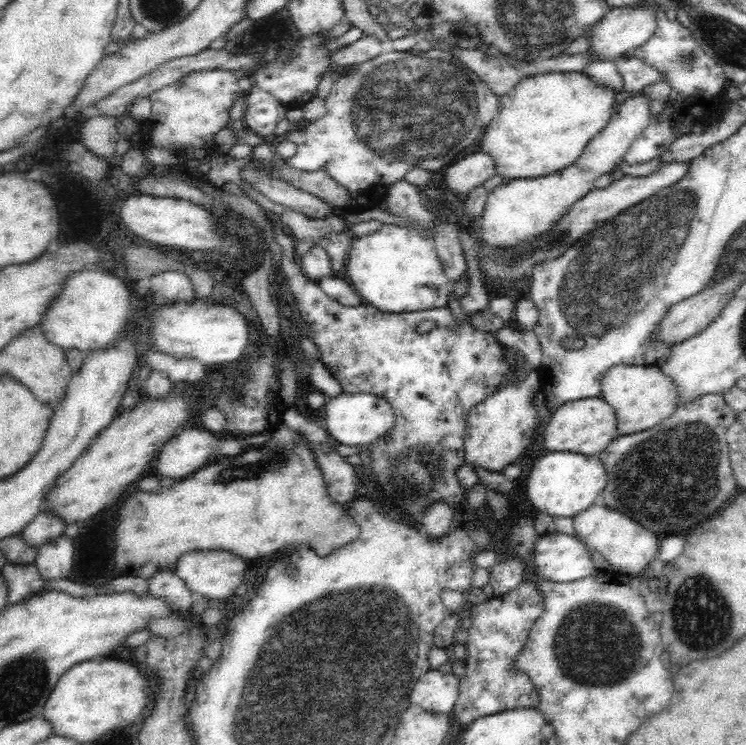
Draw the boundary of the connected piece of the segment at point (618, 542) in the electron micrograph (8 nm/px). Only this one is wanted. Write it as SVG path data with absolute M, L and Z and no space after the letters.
M592 504L573 516L573 528L578 538L588 547L598 550L614 568L612 571L636 577L644 574L646 568L657 556L660 535L644 528L639 522L602 504Z

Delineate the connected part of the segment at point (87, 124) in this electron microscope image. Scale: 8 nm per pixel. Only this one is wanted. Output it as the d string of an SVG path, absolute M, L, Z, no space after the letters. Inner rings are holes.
M100 115L85 118L80 130L81 143L94 155L104 159L116 156L116 142L120 135L116 129L116 121L119 118Z

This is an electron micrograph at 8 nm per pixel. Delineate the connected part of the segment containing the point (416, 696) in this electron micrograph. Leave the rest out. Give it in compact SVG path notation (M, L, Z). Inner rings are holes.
M430 669L414 685L410 695L412 705L422 710L449 714L458 698L459 679L454 675L442 674L438 669Z

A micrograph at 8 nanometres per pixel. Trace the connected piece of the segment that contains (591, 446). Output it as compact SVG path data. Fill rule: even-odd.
M602 397L581 398L562 404L548 416L544 431L544 448L549 452L572 452L593 456L602 453L613 442L617 432L616 411Z

